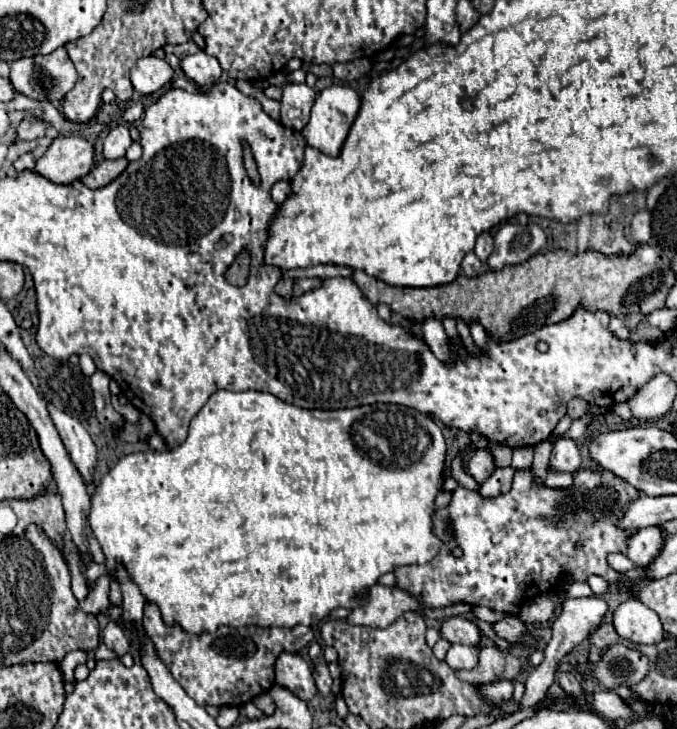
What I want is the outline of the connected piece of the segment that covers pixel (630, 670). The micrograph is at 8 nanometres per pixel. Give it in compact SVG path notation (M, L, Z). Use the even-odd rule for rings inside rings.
M625 645L607 649L603 659L593 665L593 679L605 689L615 689L619 685L633 687L643 675L647 675L647 657Z

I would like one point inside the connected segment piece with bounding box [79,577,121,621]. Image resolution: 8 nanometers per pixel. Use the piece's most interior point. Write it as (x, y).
(98, 601)

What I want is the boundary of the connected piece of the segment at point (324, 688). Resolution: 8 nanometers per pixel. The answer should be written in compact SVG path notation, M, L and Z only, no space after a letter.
M325 661L317 663L317 667L315 667L315 671L313 671L313 677L315 677L315 683L317 683L319 693L321 693L321 695L329 695L329 693L331 693L333 679L331 675L329 675L329 669L327 669L327 663L325 663Z

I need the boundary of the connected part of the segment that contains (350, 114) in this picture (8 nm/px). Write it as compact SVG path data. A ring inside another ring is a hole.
M335 83L335 85L325 87L319 93L319 97L311 109L311 119L309 119L307 127L303 129L303 137L305 137L307 145L311 145L311 147L315 147L327 155L333 155L333 157L339 155L343 141L345 141L345 137L347 137L347 133L349 133L349 129L351 129L351 125L359 113L359 107L361 107L361 97L349 85Z

